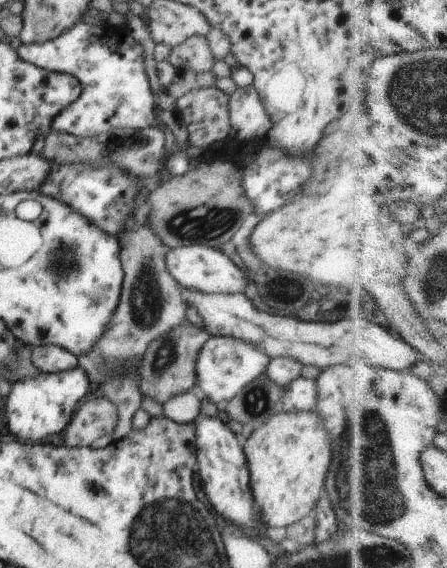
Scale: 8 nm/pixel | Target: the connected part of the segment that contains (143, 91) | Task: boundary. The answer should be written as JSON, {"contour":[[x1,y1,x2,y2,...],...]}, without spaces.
{"contour":[[77,22,53,40,18,47,17,54,25,62,74,76,83,87,80,97,54,118,52,129,85,138,114,128,146,129,156,125,154,94,144,68,146,53,130,33,130,29,121,27]]}

